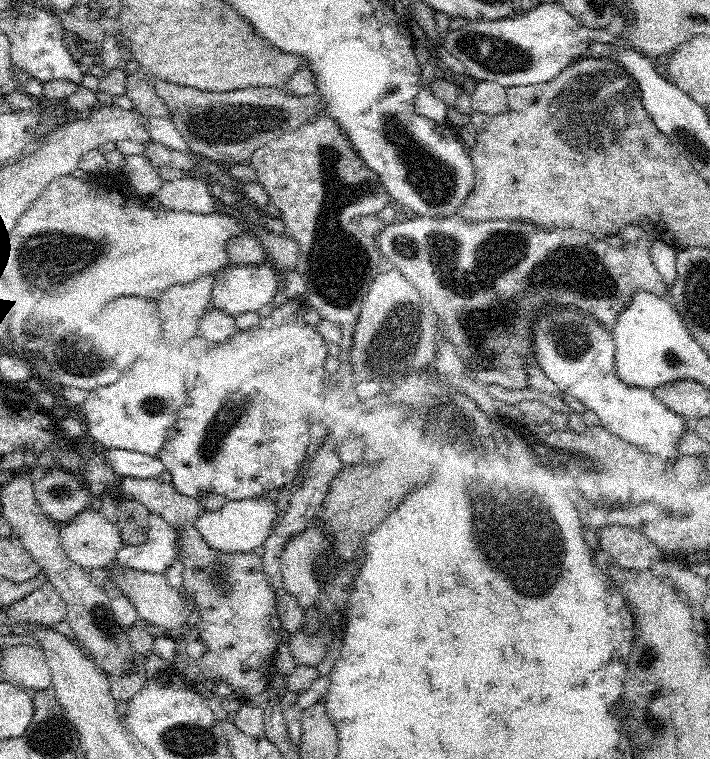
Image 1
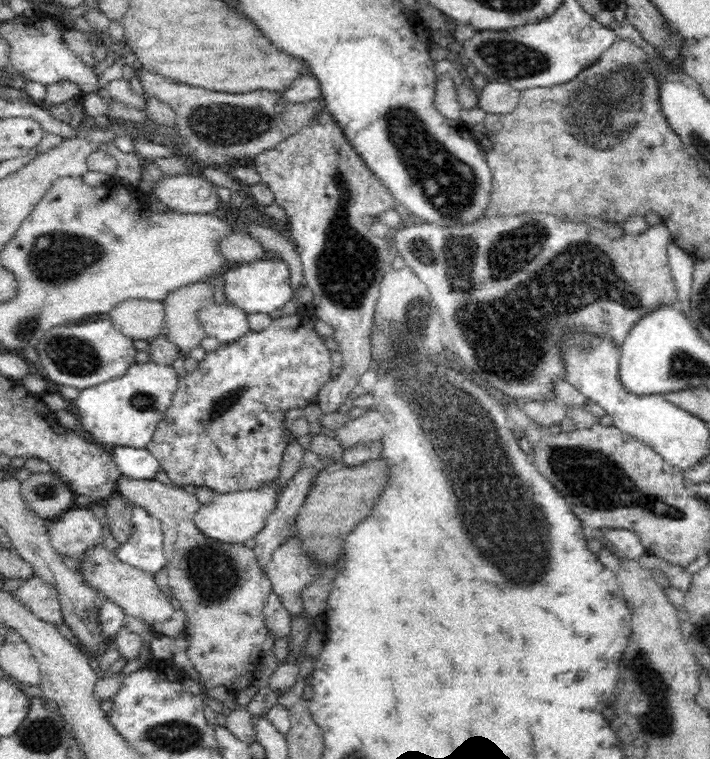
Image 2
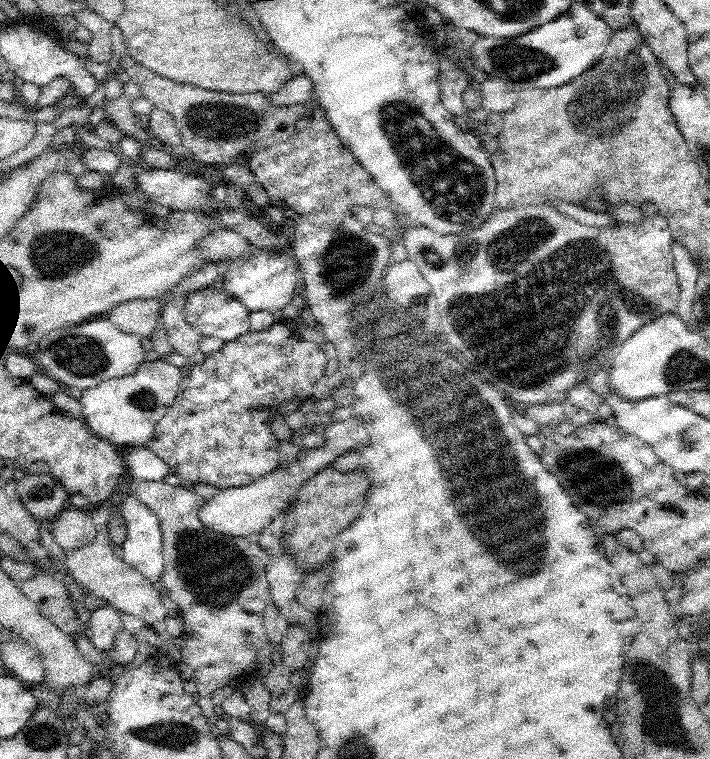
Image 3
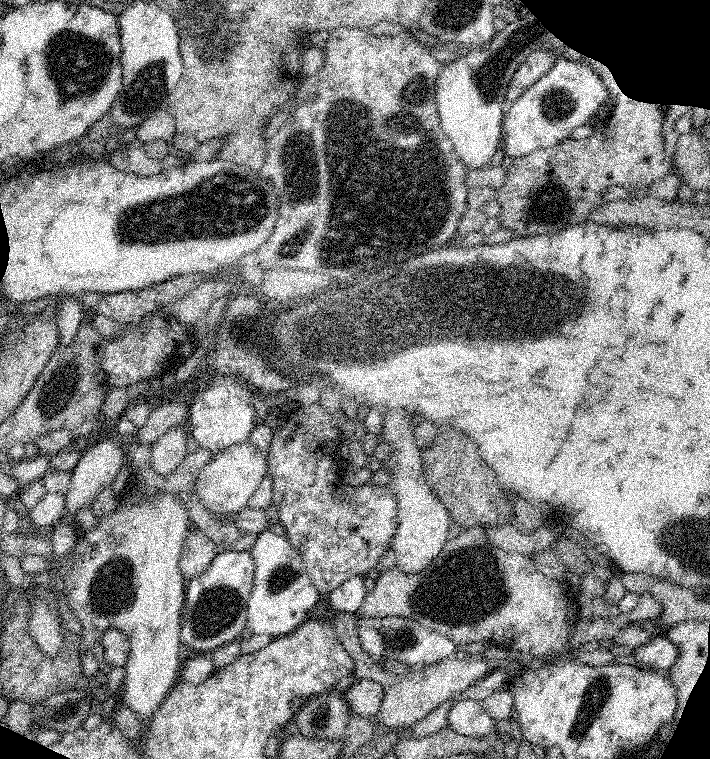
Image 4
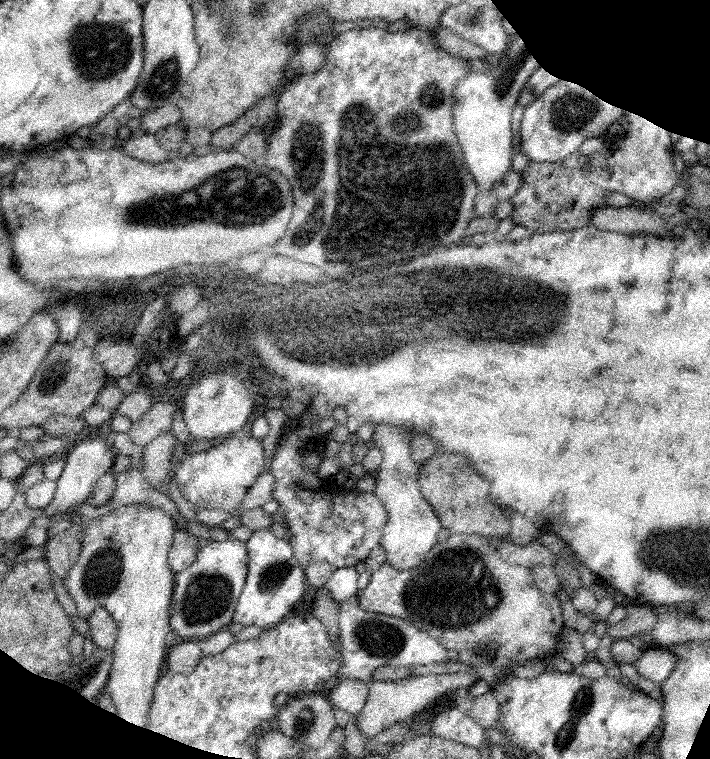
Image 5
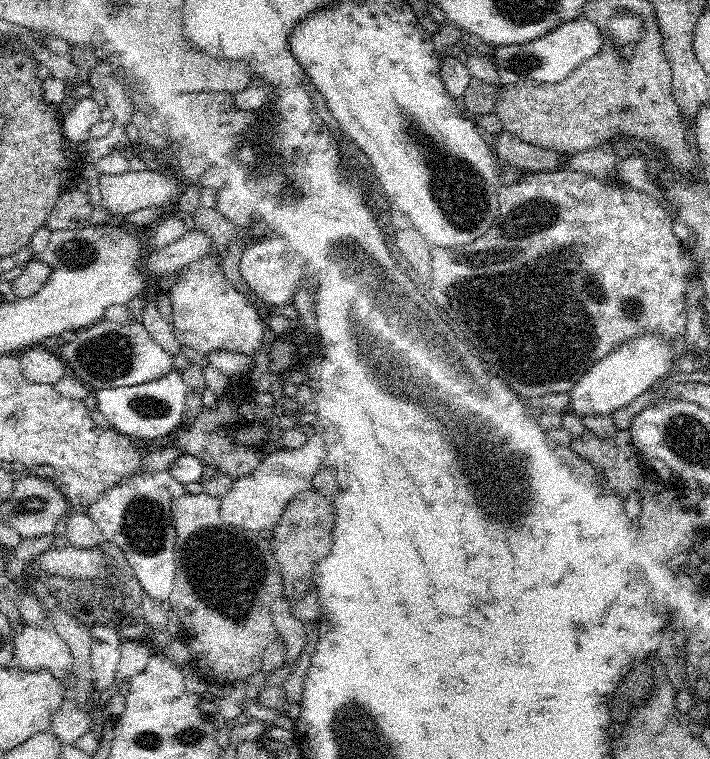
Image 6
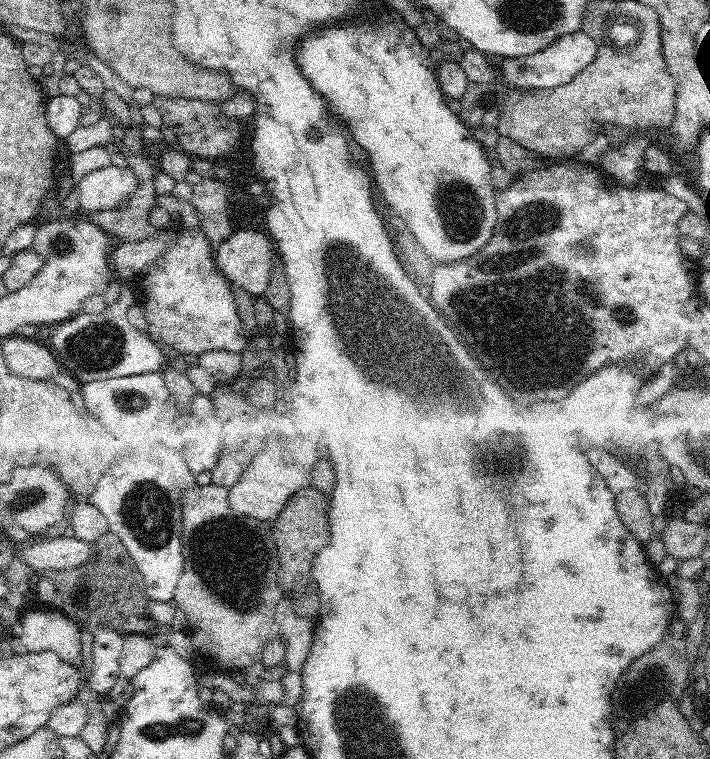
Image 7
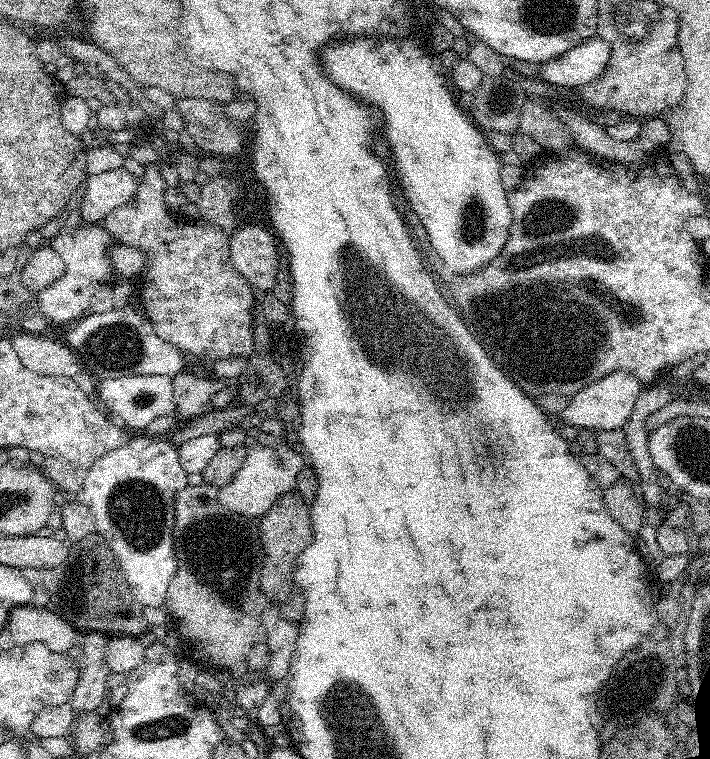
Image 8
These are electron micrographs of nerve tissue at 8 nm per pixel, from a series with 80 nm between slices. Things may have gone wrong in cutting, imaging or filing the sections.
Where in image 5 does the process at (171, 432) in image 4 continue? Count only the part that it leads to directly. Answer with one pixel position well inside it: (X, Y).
(158, 454)

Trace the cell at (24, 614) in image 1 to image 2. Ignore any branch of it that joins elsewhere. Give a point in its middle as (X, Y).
(41, 597)

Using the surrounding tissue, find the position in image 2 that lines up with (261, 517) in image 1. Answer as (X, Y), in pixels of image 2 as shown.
(251, 514)

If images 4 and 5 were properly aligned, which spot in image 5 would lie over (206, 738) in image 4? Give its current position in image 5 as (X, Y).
(190, 730)

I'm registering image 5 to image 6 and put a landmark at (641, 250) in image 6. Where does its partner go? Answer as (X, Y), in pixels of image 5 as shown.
(386, 63)

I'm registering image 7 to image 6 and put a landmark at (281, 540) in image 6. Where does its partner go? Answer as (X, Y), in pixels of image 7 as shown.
(286, 533)

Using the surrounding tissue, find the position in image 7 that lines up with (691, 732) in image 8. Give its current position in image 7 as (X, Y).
(703, 732)

